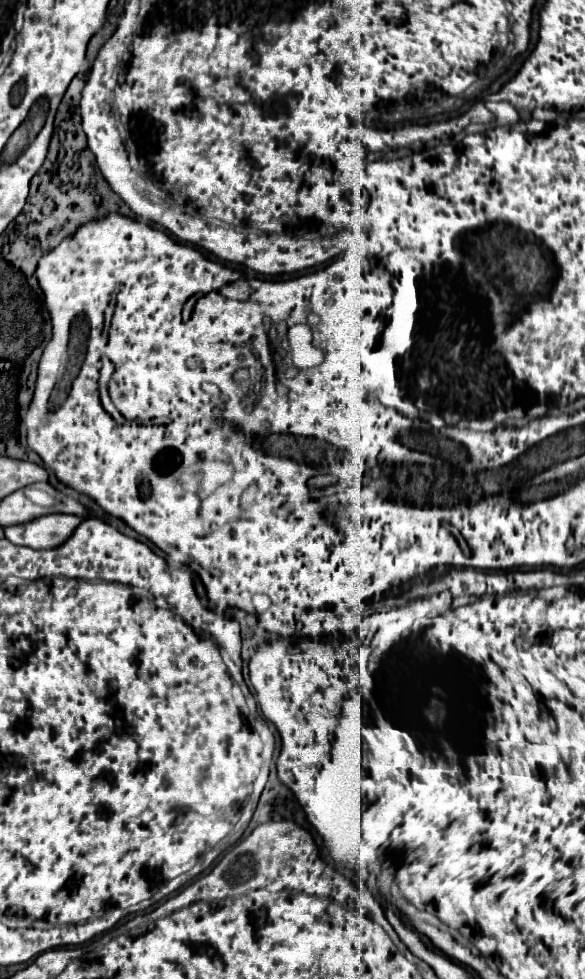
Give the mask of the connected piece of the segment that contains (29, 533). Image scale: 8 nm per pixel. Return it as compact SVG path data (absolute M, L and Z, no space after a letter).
M48 514L28 524L4 528L4 532L12 544L30 546L34 550L52 550L58 548L58 544L62 544L64 540L68 540L68 536L72 536L80 520L80 516L70 514Z

